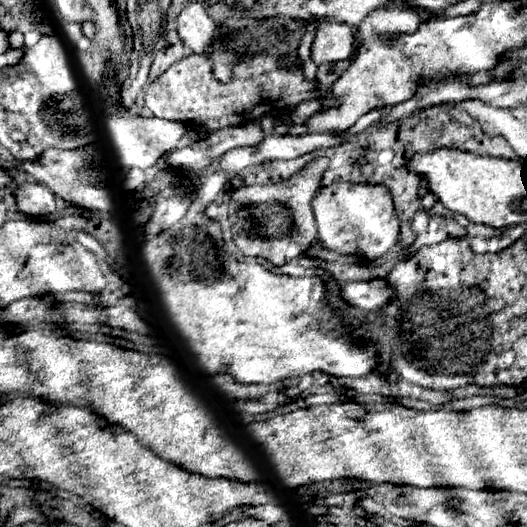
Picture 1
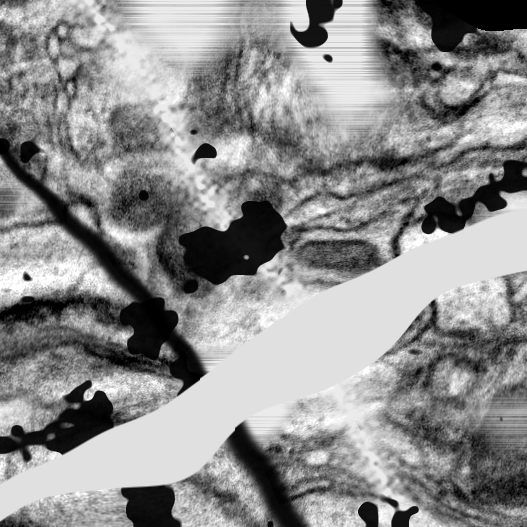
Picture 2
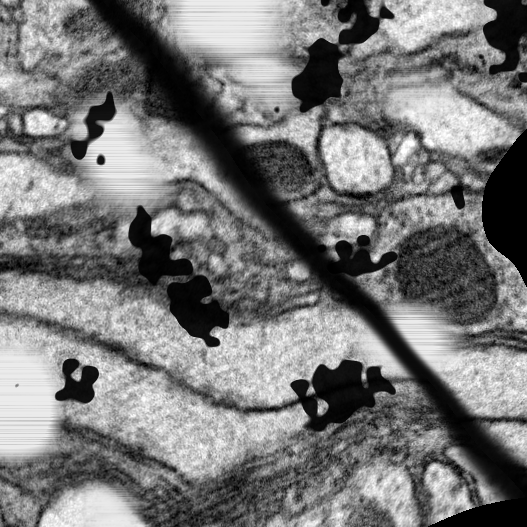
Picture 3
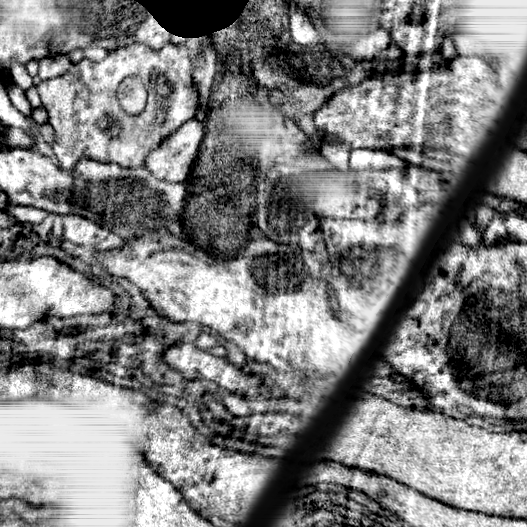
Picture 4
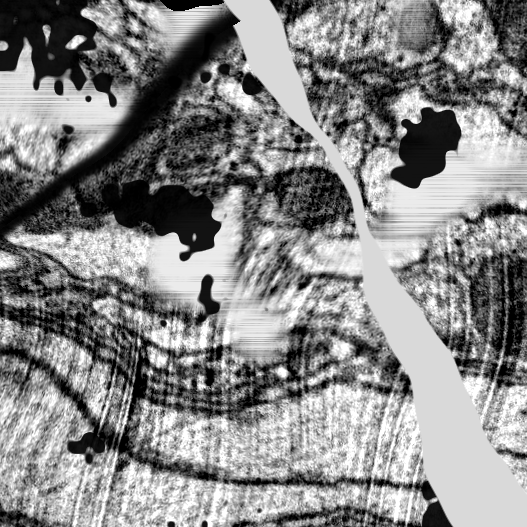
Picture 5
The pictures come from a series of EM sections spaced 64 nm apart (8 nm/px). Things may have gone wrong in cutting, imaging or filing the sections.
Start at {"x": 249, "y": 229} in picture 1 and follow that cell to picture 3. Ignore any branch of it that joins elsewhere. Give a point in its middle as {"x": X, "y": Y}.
{"x": 274, "y": 164}

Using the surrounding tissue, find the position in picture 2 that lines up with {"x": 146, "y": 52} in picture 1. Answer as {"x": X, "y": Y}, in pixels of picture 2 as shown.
{"x": 257, "y": 42}

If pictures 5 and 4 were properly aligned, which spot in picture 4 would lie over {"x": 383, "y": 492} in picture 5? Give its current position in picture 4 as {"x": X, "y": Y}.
{"x": 388, "y": 488}

